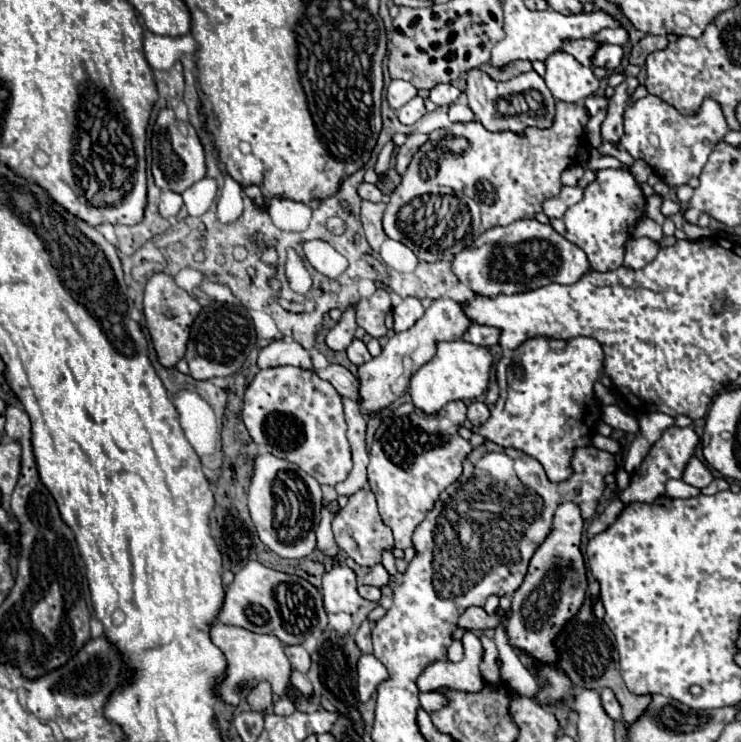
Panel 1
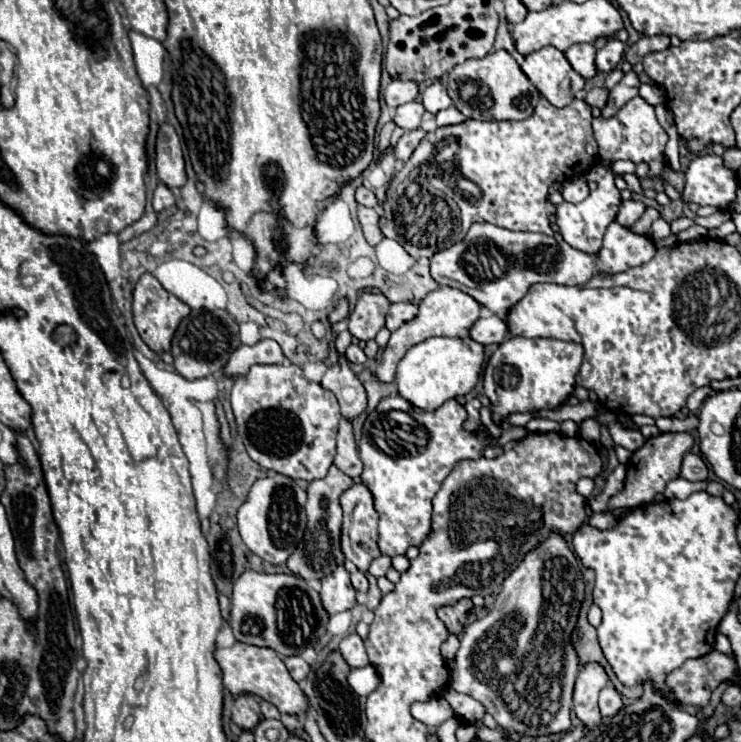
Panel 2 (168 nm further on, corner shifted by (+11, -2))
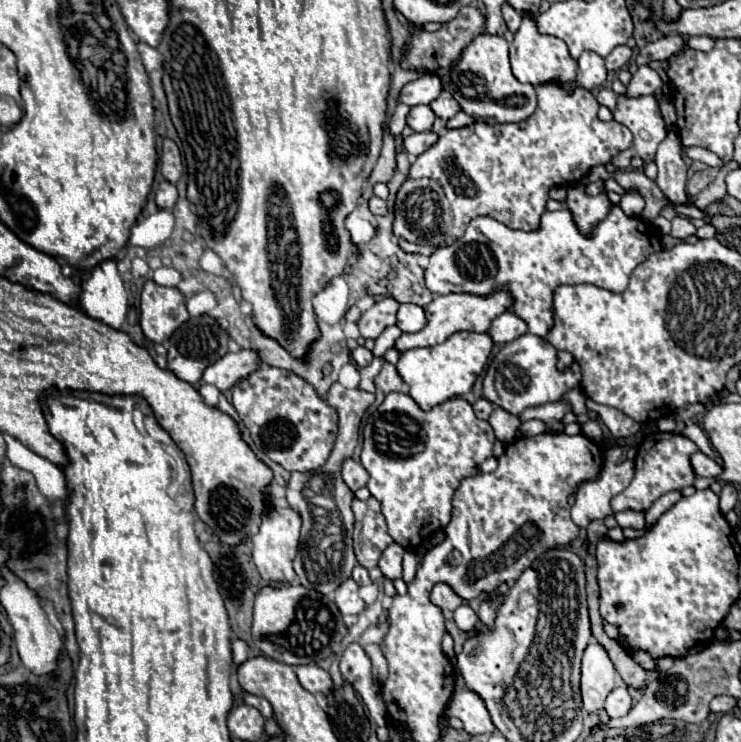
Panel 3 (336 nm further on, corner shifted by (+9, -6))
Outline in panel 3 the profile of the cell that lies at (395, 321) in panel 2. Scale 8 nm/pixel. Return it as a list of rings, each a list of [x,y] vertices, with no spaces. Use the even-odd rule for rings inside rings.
[[[412,303],[400,305],[396,325],[398,325],[404,333],[416,333],[416,331],[420,331],[420,329],[426,325],[426,313],[424,313],[422,307],[412,305]]]

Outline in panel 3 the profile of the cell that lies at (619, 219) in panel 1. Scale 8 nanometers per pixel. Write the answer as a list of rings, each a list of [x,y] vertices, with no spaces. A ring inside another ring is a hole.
[[[584,181],[570,185],[570,187],[568,187],[566,205],[568,205],[568,209],[574,213],[574,219],[576,219],[576,223],[578,223],[580,233],[588,235],[588,233],[596,227],[596,223],[608,215],[610,201],[608,201],[606,193],[596,195],[596,197],[586,195],[584,187],[586,187]]]

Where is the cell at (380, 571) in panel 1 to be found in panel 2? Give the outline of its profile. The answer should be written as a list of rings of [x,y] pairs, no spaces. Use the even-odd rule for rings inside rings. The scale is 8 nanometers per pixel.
[[[380,555],[378,559],[374,559],[372,563],[370,563],[370,569],[368,569],[368,573],[370,575],[374,575],[374,577],[382,577],[382,575],[386,575],[386,571],[390,569],[390,557],[386,557],[386,555]]]

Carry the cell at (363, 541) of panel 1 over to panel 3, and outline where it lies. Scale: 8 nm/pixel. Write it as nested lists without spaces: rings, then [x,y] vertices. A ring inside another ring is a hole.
[[[370,497],[368,501],[354,499],[352,511],[356,513],[356,529],[354,529],[354,551],[356,559],[362,567],[372,569],[378,565],[382,551],[392,543],[386,519],[382,515],[378,499]]]

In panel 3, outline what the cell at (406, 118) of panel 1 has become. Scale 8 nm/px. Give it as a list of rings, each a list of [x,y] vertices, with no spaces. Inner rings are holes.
[[[416,105],[408,113],[408,125],[414,131],[430,131],[434,125],[434,119],[436,119],[436,115],[428,105]]]

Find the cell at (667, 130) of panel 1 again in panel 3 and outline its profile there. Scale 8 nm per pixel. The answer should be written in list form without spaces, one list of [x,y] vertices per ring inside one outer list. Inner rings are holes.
[[[620,95],[618,107],[614,111],[614,119],[626,125],[634,135],[632,147],[612,159],[616,169],[628,169],[632,157],[640,157],[644,163],[654,161],[656,147],[666,137],[666,125],[660,115],[656,97],[654,95],[648,95],[648,97]]]

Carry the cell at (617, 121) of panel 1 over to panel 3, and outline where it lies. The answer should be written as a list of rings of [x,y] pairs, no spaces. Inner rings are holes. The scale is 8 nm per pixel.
[[[642,65],[642,67],[632,75],[632,81],[628,83],[628,91],[626,91],[626,95],[628,95],[628,97],[654,95],[660,87],[662,87],[662,79],[660,79],[660,75],[658,75],[652,67]]]

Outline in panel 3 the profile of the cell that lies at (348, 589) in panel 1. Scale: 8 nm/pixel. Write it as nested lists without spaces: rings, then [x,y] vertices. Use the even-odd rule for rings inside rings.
[[[354,579],[344,581],[336,589],[336,605],[344,615],[358,615],[366,607],[366,603],[358,595],[358,585],[354,583]]]

